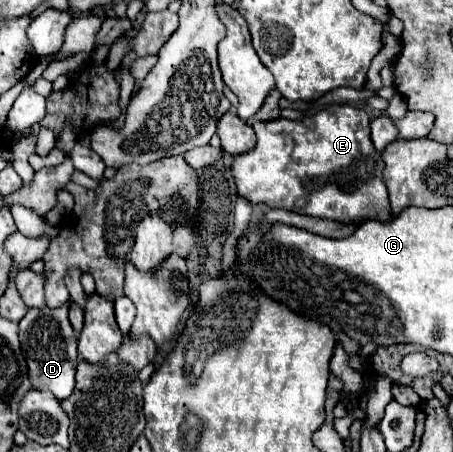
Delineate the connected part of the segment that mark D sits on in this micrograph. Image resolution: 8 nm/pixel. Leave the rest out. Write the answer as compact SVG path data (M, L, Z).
M67 305L49 309L29 309L19 321L19 341L27 361L27 371L33 389L51 391L59 401L67 399L75 387L75 369L77 369L77 333L69 325Z

